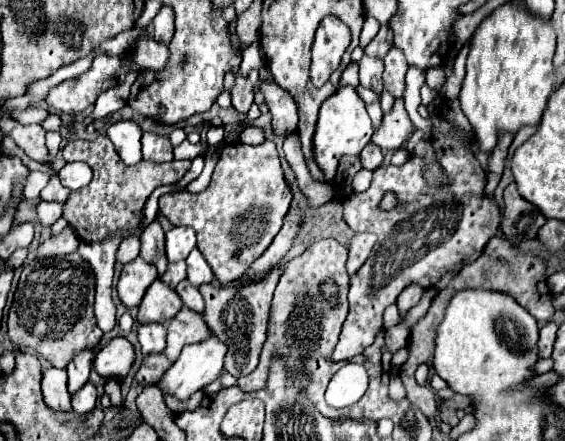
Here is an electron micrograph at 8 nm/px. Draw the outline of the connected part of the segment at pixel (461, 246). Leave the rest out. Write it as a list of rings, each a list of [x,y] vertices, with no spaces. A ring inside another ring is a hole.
[[[455,100],[447,102],[447,116],[451,116],[451,124],[455,128],[453,136],[445,136],[443,138],[443,148],[437,150],[435,160],[441,166],[441,170],[447,174],[447,184],[433,188],[425,182],[423,174],[427,170],[427,164],[423,158],[417,156],[409,156],[409,160],[401,166],[385,166],[373,172],[373,184],[367,192],[351,192],[345,202],[343,202],[343,220],[347,222],[347,226],[351,226],[355,232],[373,232],[377,234],[377,242],[367,258],[367,262],[361,266],[361,270],[357,270],[357,274],[351,276],[351,286],[349,286],[349,316],[343,324],[341,330],[341,338],[331,354],[333,362],[341,362],[341,360],[351,360],[353,356],[361,354],[369,344],[373,344],[373,338],[379,330],[383,330],[383,310],[389,304],[395,304],[399,294],[403,292],[403,288],[411,286],[411,284],[419,284],[423,288],[429,288],[435,280],[435,284],[447,274],[447,272],[459,272],[463,268],[463,264],[469,258],[477,258],[483,252],[483,246],[497,234],[499,230],[499,220],[501,220],[501,212],[499,212],[499,204],[495,202],[493,196],[485,196],[485,176],[483,176],[483,168],[479,164],[479,160],[473,156],[471,148],[467,146],[467,142],[475,142],[475,134],[473,128],[469,126],[469,120],[465,118],[465,114],[461,112],[461,104]],[[391,192],[397,196],[397,206],[395,210],[381,210],[379,204],[383,200],[383,196]]]

